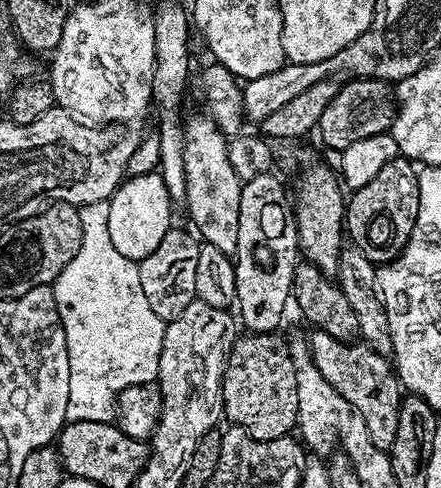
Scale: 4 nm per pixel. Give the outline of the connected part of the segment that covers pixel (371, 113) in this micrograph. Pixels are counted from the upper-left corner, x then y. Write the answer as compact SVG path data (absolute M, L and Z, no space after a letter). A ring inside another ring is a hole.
M352 77L341 86L338 97L334 97L330 105L326 105L326 110L322 113L322 121L318 125L318 136L320 135L325 148L344 151L366 137L389 134L395 119L396 92L391 82L383 79Z

